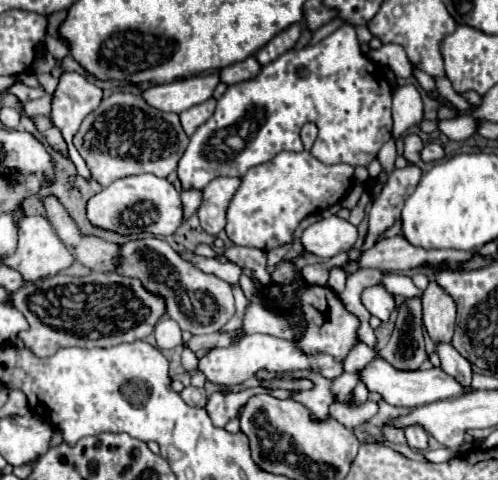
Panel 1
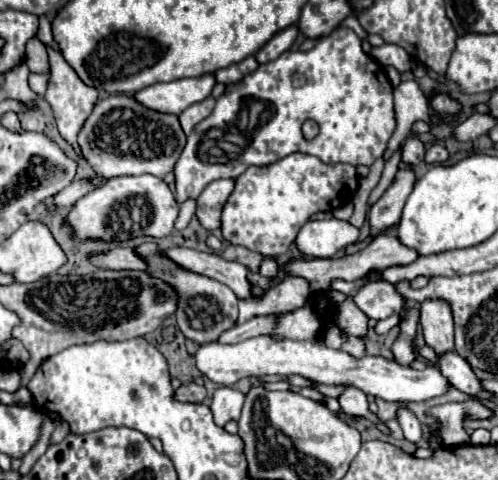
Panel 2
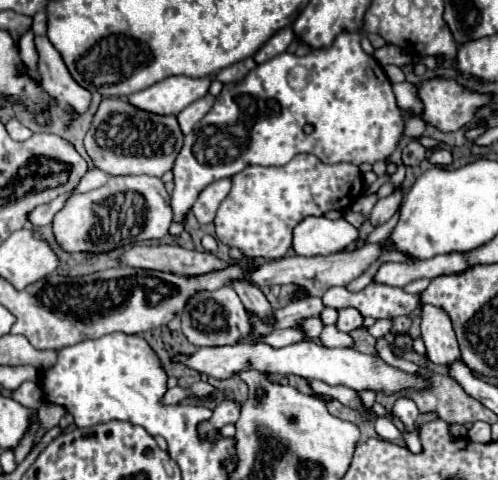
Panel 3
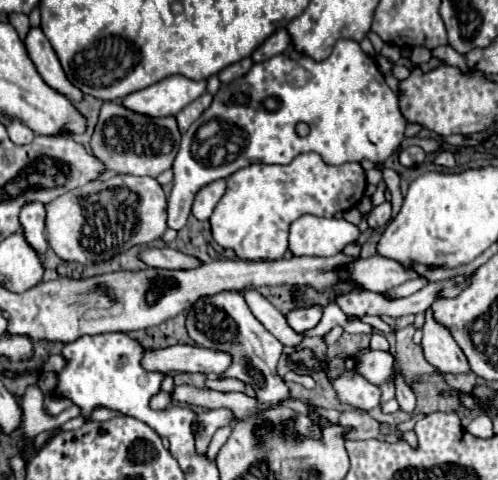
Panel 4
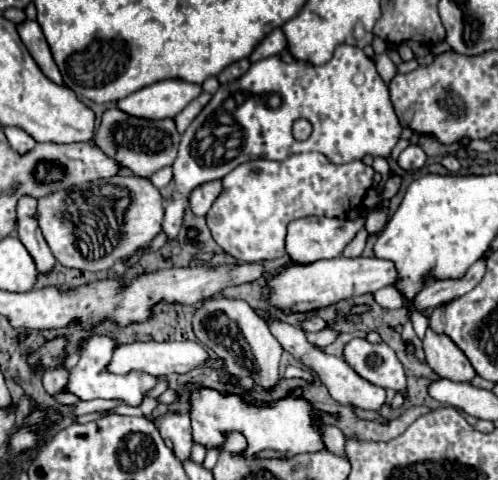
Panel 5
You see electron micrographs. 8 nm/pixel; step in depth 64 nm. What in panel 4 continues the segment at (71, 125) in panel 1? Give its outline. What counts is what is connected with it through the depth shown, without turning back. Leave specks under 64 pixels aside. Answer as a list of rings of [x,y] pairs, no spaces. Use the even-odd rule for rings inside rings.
[[[38,26],[28,30],[24,44],[28,48],[28,54],[32,56],[32,62],[36,64],[36,70],[44,78],[44,82],[48,86],[56,88],[58,92],[62,92],[64,96],[68,96],[74,104],[80,102],[84,94],[78,88],[74,88],[72,84],[68,84],[68,78],[64,76],[64,70],[60,68],[60,62],[56,60],[56,54],[52,52],[52,46],[48,44],[44,32]]]

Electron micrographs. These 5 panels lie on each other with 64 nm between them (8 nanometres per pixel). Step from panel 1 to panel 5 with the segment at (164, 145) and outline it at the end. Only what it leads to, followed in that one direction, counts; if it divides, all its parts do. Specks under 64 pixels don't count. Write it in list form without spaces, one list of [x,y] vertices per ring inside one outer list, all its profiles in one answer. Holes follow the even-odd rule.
[[[118,108],[106,110],[96,130],[98,146],[112,158],[120,160],[124,168],[130,168],[136,176],[152,176],[156,170],[170,166],[178,154],[180,134],[176,132],[174,120],[142,120],[120,112]]]

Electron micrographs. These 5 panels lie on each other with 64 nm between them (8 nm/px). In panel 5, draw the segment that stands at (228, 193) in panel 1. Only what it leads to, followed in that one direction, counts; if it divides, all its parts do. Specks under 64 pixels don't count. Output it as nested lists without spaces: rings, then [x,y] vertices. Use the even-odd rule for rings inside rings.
[[[212,180],[212,182],[206,182],[206,184],[200,184],[196,186],[192,192],[190,192],[190,208],[196,216],[206,216],[208,208],[212,206],[212,202],[216,200],[216,196],[222,192],[222,184],[220,180]]]

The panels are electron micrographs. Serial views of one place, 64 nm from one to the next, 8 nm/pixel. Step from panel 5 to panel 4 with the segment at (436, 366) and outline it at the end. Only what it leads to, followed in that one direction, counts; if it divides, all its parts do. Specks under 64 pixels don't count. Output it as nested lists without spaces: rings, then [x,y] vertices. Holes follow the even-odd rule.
[[[432,310],[426,312],[422,350],[428,364],[432,364],[442,374],[468,374],[470,372],[470,364],[464,352],[454,342],[448,328],[432,320]]]

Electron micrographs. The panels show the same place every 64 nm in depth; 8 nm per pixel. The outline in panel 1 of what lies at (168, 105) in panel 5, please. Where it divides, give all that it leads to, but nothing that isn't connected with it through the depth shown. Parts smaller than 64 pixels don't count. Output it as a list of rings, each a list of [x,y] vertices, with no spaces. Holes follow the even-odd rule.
[[[202,74],[186,80],[176,80],[170,84],[158,84],[150,86],[140,92],[140,96],[152,106],[162,112],[174,112],[180,114],[188,110],[190,106],[202,104],[208,100],[220,82],[218,74]]]

